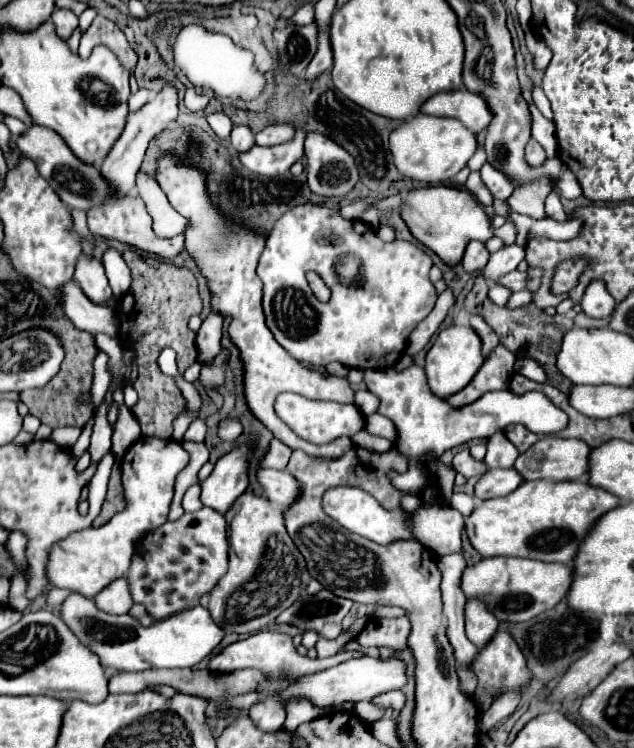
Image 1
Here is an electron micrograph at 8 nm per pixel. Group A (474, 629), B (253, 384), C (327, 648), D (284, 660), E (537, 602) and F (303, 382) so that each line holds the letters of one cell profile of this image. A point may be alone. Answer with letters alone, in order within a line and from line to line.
A
B F
C
D
E

